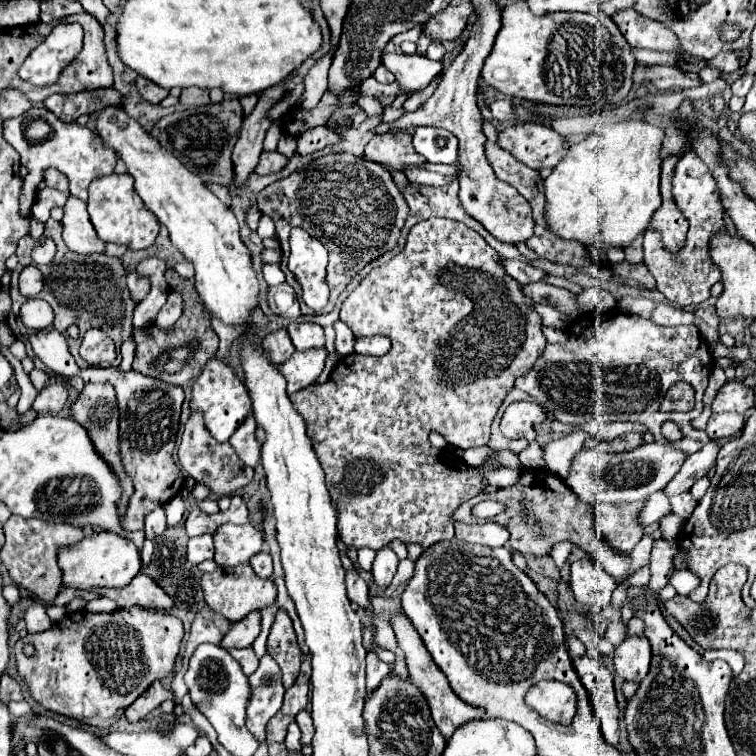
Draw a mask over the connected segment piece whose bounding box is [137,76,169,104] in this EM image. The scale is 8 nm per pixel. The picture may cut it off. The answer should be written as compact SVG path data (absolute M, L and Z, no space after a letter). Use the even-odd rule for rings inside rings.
M143 76L137 78L137 88L139 88L139 94L141 94L147 102L153 102L153 104L159 104L159 102L169 94L167 88L161 88L161 86L157 86L155 82L151 82L151 80L143 78Z

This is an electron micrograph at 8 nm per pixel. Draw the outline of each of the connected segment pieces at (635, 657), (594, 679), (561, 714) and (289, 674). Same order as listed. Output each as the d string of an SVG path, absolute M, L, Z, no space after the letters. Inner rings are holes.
M627 636L623 644L615 648L613 654L615 672L623 680L641 682L651 666L651 644L645 636Z
M587 656L575 658L573 664L583 686L589 692L593 712L601 720L603 738L611 746L619 748L619 706L615 700L613 674L599 660L593 660Z
M541 680L531 686L525 695L525 704L537 710L543 718L571 726L577 712L577 694L575 690L559 680Z
M283 610L277 612L275 622L271 626L271 634L267 638L267 652L275 658L283 672L283 688L291 688L295 684L295 678L299 676L301 650L297 646L291 618Z

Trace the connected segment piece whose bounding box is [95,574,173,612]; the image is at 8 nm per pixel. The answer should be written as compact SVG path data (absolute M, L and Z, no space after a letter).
M145 574L135 576L135 580L131 580L131 584L125 586L125 588L97 588L95 592L99 596L115 600L119 606L137 604L141 608L161 610L161 612L169 612L173 608L171 596L167 596L167 592L163 592L163 588L159 588Z

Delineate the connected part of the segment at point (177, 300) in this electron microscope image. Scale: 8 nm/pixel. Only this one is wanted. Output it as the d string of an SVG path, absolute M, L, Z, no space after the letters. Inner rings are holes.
M169 292L167 302L165 302L165 306L159 310L159 316L157 316L155 324L157 324L159 328L167 330L167 328L171 328L171 326L179 320L179 316L181 316L181 294L179 294L179 292Z

